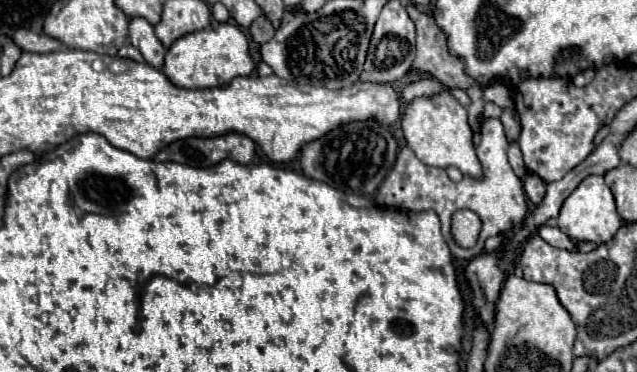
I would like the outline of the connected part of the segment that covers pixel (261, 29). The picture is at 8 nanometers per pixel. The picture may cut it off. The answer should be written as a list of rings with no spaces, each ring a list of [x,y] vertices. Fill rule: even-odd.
[[[257,18],[251,24],[249,32],[251,32],[251,36],[253,36],[253,40],[257,44],[265,44],[265,42],[269,42],[275,36],[275,28],[273,28],[273,24],[267,18]]]

